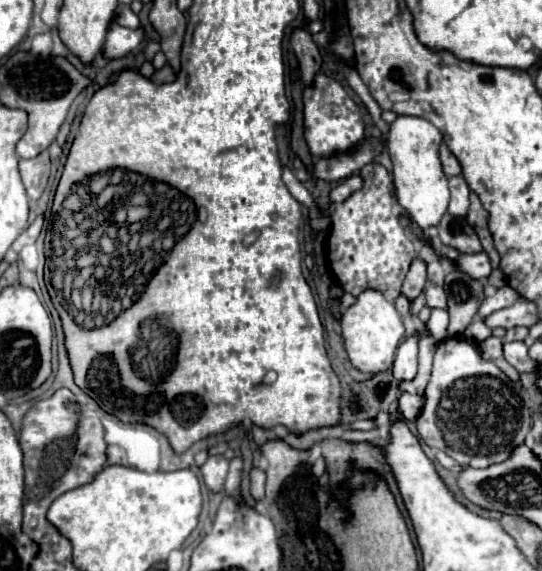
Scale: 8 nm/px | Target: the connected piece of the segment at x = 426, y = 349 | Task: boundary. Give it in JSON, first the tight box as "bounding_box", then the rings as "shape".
{"bounding_box":[412,338,436,390],"shape":[[[422,338],[420,342],[420,364],[418,364],[418,376],[412,380],[416,384],[416,390],[420,390],[422,380],[430,380],[430,370],[432,370],[432,356],[436,352],[436,340],[434,338]]]}

